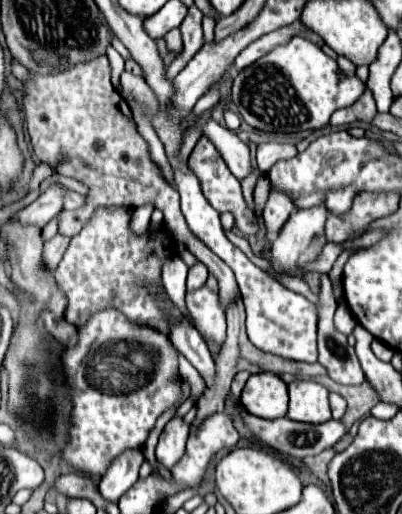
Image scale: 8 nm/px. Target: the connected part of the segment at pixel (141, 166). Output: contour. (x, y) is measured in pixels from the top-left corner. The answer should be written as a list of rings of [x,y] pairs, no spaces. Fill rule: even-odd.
[[[96,57],[94,61],[80,63],[70,71],[50,77],[34,73],[28,75],[30,83],[26,83],[26,93],[22,95],[22,109],[26,115],[26,127],[32,139],[34,153],[40,161],[54,165],[60,175],[78,179],[90,187],[86,207],[60,213],[58,231],[74,237],[100,205],[140,207],[144,203],[152,203],[154,207],[162,209],[168,231],[180,243],[184,243],[218,279],[220,307],[226,311],[228,301],[232,301],[232,297],[238,297],[234,273],[202,241],[192,237],[180,211],[180,197],[176,189],[160,177],[160,169],[150,159],[148,143],[140,137],[128,103],[120,97],[120,93],[116,93],[110,83],[108,57]]]

